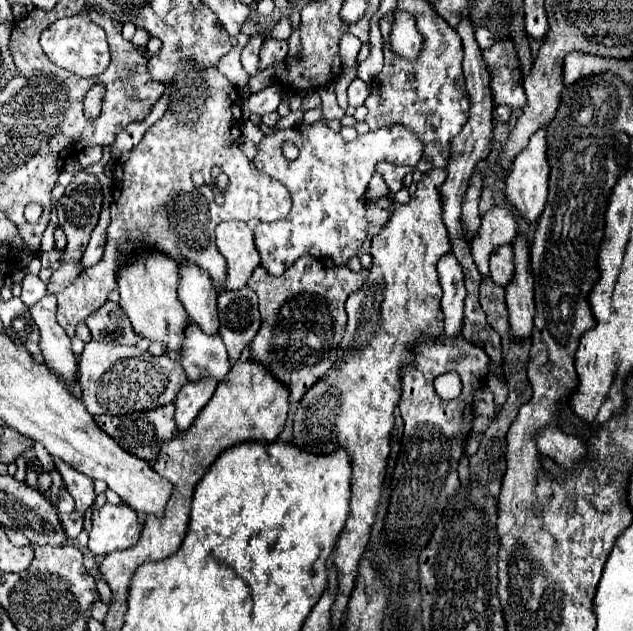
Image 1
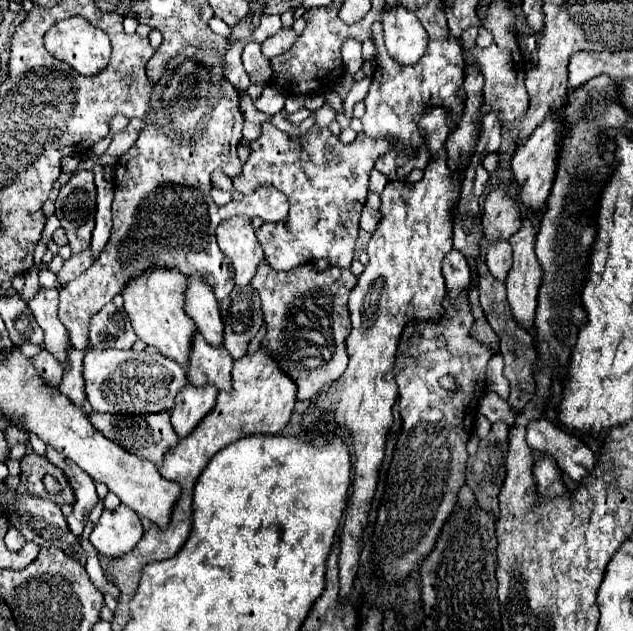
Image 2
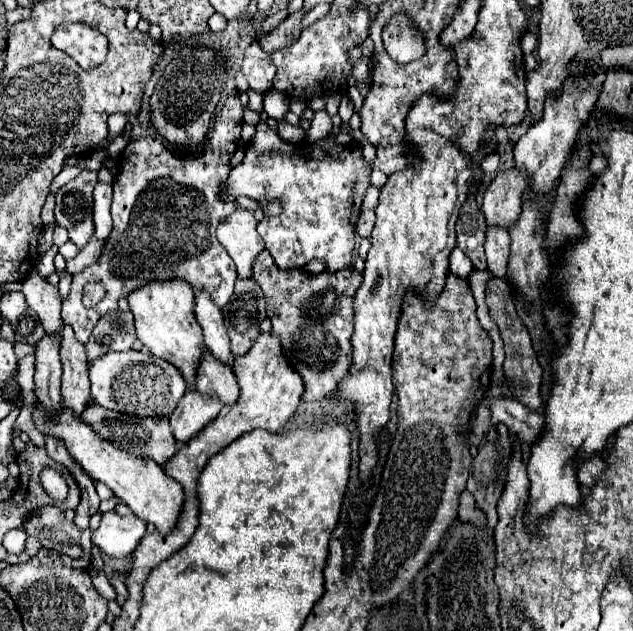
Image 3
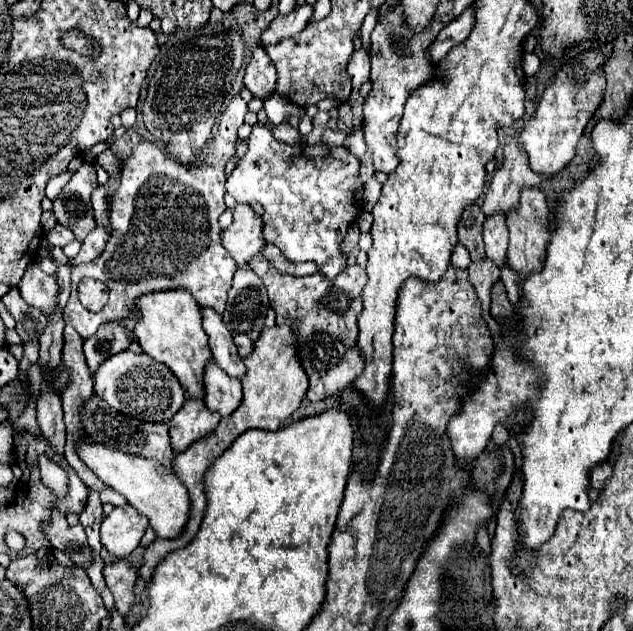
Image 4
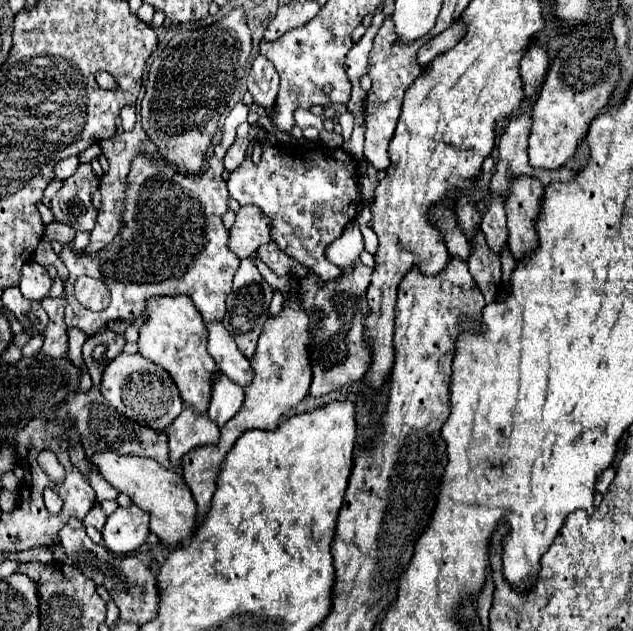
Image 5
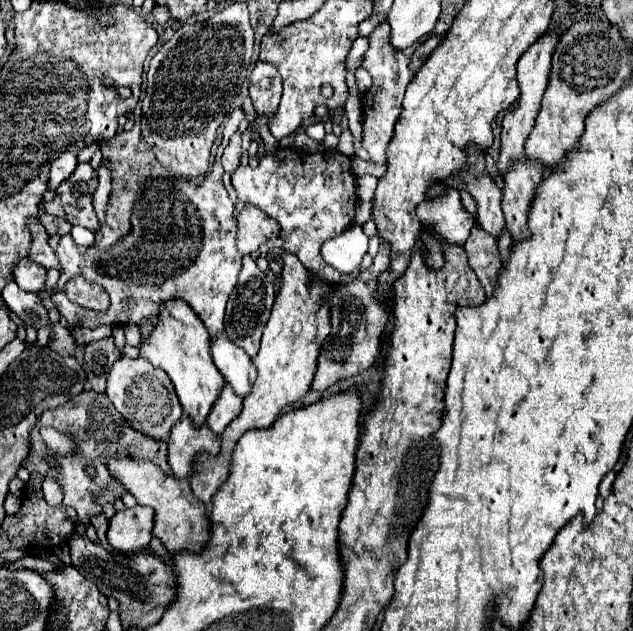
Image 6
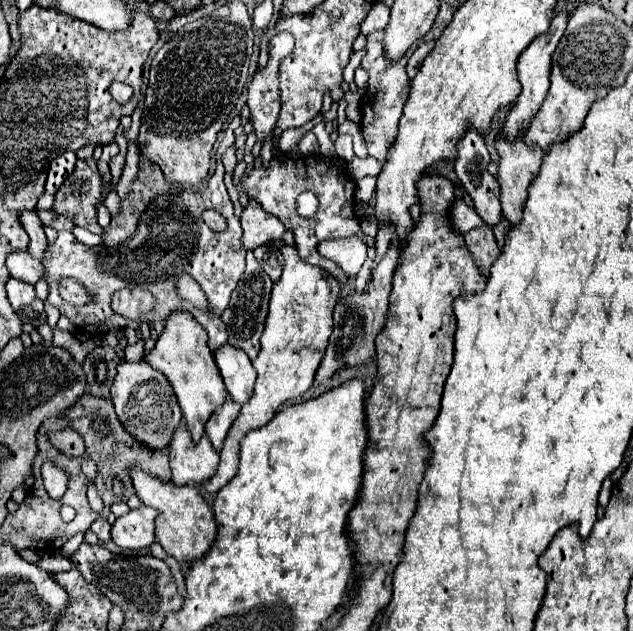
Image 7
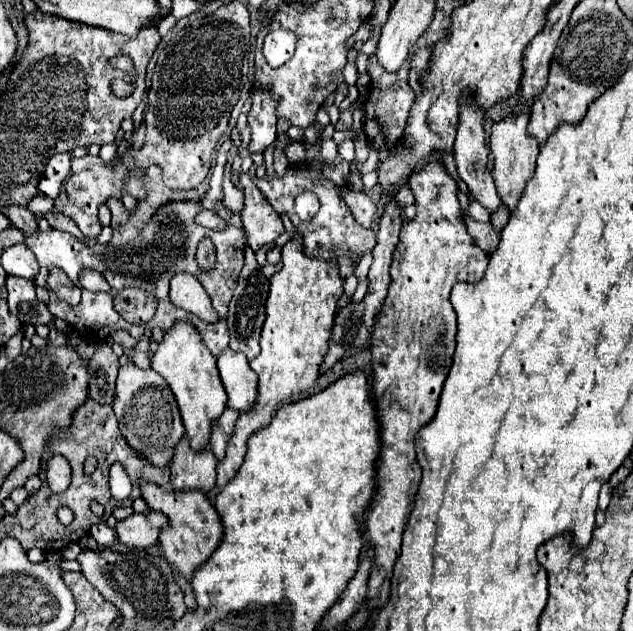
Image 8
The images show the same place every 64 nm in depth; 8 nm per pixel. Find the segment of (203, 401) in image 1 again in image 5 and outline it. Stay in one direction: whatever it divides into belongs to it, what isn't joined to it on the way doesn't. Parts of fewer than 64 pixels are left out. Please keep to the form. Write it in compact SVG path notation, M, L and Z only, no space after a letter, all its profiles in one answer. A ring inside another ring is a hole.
M184 408L182 414L168 426L168 446L170 446L170 462L180 472L182 458L208 444L218 444L220 430L206 414L196 414L192 408Z

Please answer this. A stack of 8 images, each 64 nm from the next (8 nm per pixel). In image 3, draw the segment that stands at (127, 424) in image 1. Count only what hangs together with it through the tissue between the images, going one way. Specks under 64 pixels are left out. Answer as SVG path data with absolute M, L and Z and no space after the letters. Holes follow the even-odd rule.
M92 402L84 412L82 412L82 420L88 420L88 426L104 440L112 442L118 448L124 448L126 452L134 452L140 454L144 458L152 458L154 462L158 462L160 466L164 466L172 454L178 450L176 448L176 440L172 440L172 432L170 432L170 424L166 416L160 418L142 418L142 416L128 416L128 414L120 414L120 412L112 412L108 408L102 408L100 404Z

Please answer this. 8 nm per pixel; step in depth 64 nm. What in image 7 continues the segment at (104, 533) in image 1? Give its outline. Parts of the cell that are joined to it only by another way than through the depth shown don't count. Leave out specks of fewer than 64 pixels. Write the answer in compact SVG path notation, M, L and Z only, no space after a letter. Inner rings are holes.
M148 506L128 512L126 516L116 518L112 526L112 540L124 550L142 550L156 542L154 522L158 512Z

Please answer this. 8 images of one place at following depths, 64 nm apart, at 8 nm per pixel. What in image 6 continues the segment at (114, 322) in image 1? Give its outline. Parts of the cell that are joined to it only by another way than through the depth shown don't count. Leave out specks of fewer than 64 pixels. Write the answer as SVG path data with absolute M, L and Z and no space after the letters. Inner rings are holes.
M104 338L104 340L88 344L84 354L84 364L82 364L88 376L88 388L94 390L96 394L104 394L110 368L120 358L122 354L114 346L114 338Z

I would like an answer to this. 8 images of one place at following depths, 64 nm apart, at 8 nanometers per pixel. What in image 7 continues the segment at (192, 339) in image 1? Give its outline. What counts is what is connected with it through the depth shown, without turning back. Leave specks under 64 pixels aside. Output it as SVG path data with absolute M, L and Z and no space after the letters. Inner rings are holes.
M228 396L224 406L220 410L214 412L214 416L208 420L206 424L206 434L212 442L212 446L220 452L222 450L222 442L228 434L228 430L232 428L232 422L238 418L238 412L240 412L240 406L238 404L232 404L232 398Z

